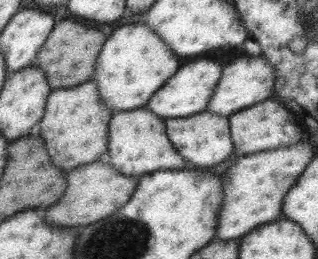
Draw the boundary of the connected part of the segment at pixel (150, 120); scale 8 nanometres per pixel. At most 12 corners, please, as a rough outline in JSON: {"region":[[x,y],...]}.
{"region":[[149,108],[109,125],[110,164],[140,177],[185,169],[165,120]]}

